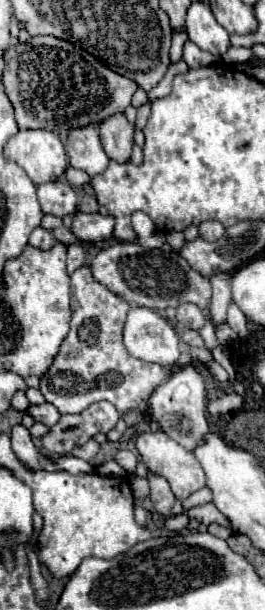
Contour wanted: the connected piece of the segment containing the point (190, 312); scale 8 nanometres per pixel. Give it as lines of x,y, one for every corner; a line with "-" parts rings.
182,303
176,309
176,321
182,323
182,325
186,325
188,329
202,329
202,325
204,325
204,313
194,303

